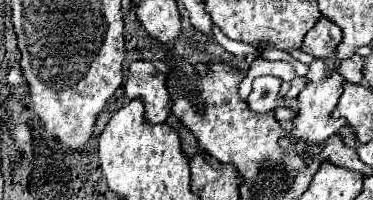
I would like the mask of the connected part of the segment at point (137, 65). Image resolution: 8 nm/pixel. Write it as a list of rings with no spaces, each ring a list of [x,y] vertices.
[[[133,61],[125,83],[125,101],[135,97],[145,103],[145,119],[151,123],[165,123],[171,109],[171,95],[167,93],[167,75],[149,61]]]

